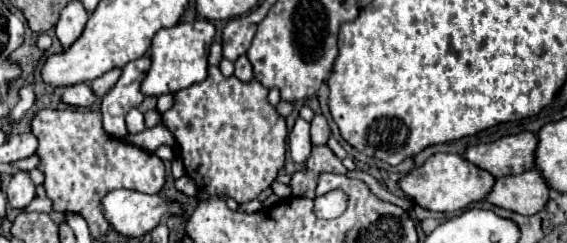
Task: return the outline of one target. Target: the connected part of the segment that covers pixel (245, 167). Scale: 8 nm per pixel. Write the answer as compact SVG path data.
M208 67L208 77L188 89L174 93L174 105L162 115L164 125L174 133L180 147L180 157L184 161L186 175L198 185L200 191L218 197L232 197L236 203L248 203L268 189L284 167L286 155L286 121L268 103L268 89L252 79L248 83L238 81L234 75L224 77L218 67Z

